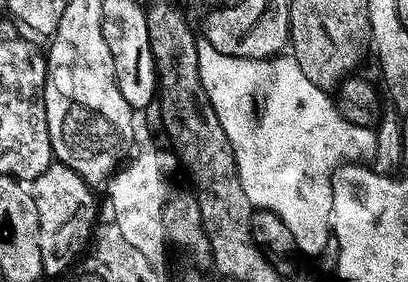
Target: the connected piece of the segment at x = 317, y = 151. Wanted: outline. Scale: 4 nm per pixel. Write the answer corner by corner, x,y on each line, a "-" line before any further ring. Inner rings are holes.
196,36
197,71
201,79
201,87
205,87
205,95
213,107
213,111
222,114
223,89
255,89
261,84
267,88
263,97
263,114
256,125
251,125
247,117
222,118
223,128
235,152
235,171
241,179
241,187
245,187
245,195
255,209
273,211
289,227
295,240
295,248
301,254
318,258
328,248
332,240
331,232
331,176
344,163
354,162
362,153
370,154
373,149
373,133
370,128
354,125
352,121
339,114
339,106
328,90
317,87
317,83
309,83
305,71
297,63
294,55
279,55
274,60
260,62
244,57
225,55
217,51
207,42
206,37

